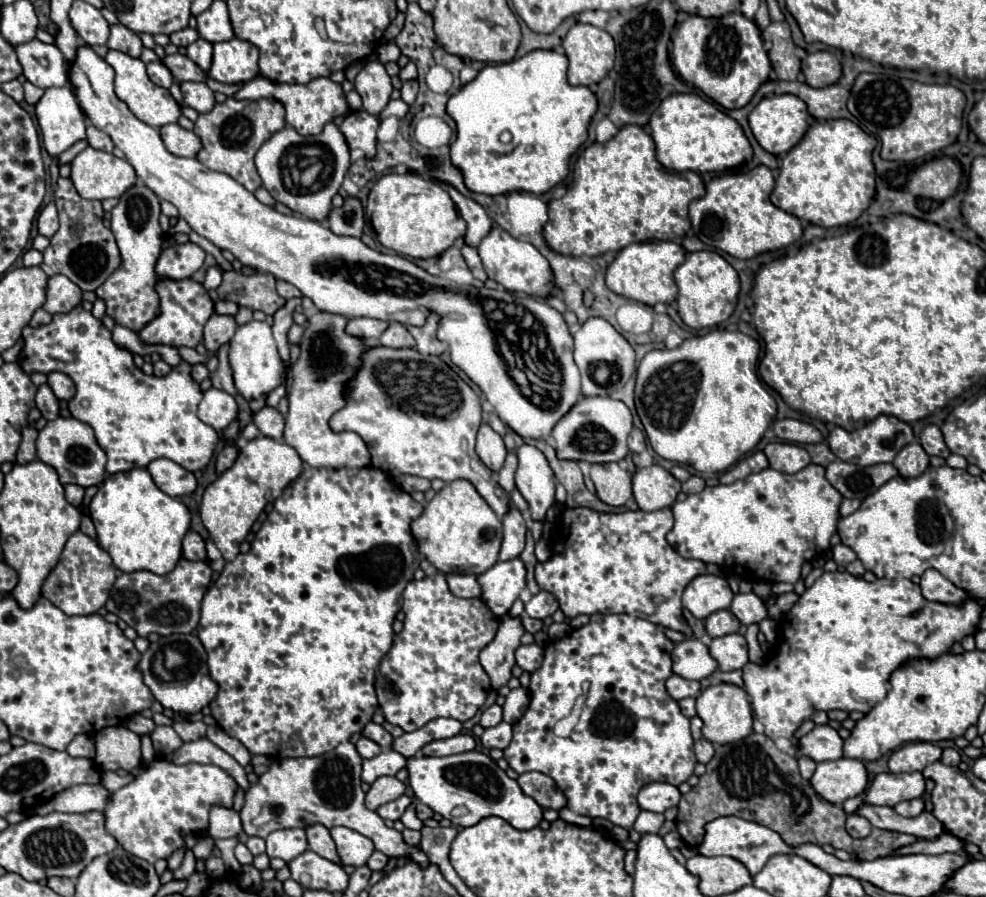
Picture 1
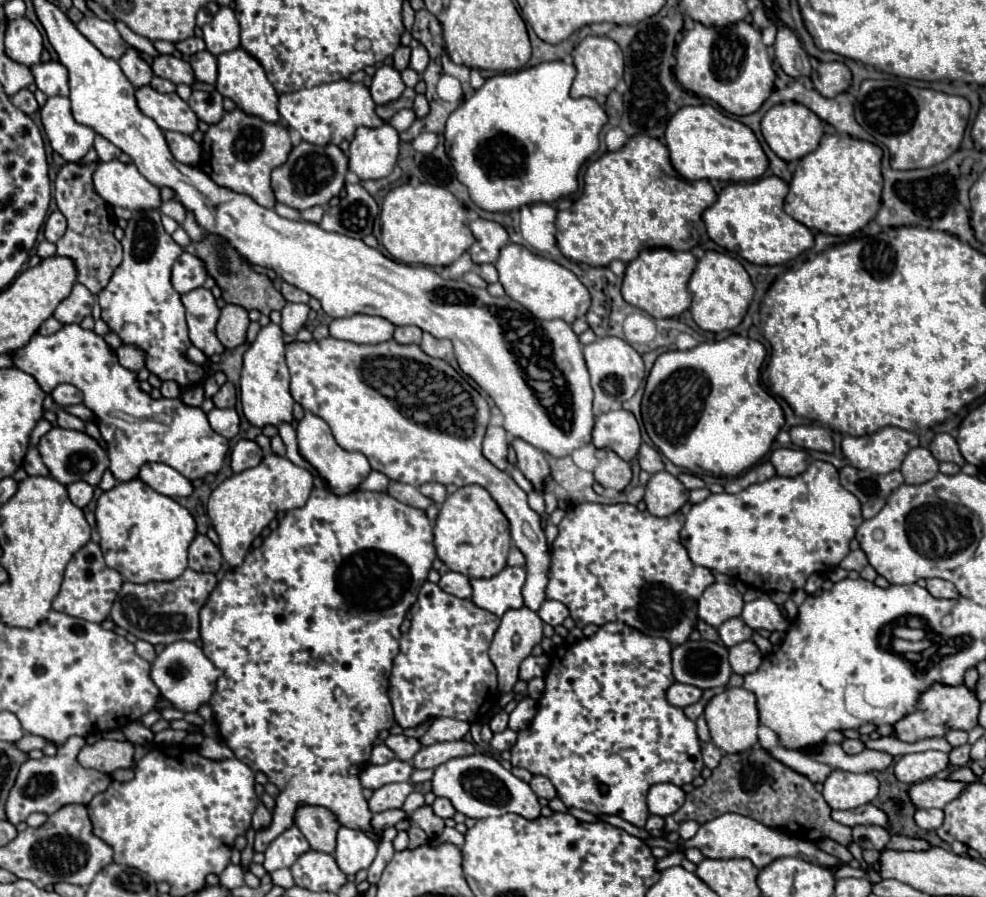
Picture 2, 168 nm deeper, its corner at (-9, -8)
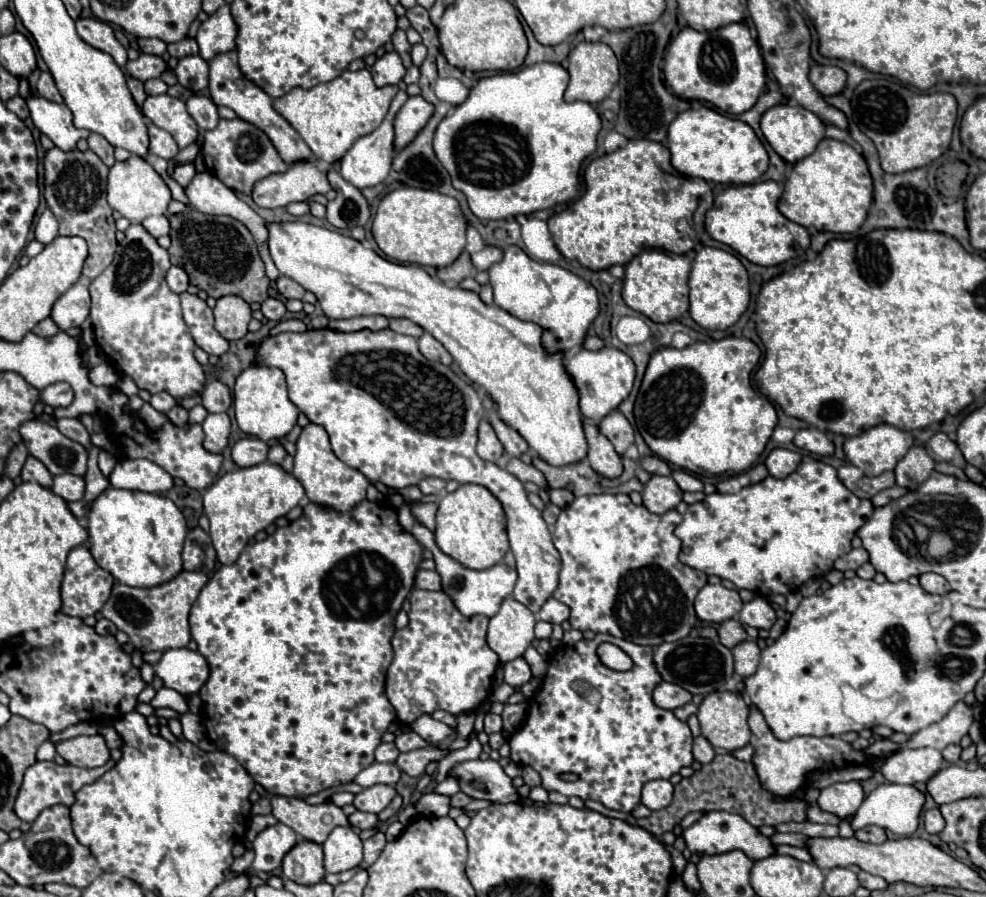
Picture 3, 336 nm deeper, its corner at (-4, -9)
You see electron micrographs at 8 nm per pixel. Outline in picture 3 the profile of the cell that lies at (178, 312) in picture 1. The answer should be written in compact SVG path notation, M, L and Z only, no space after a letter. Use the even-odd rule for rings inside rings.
M188 292L180 294L182 300L182 314L184 314L184 322L190 328L190 334L196 342L196 346L200 346L202 350L206 350L208 354L216 354L222 356L230 342L224 340L216 328L214 328L214 316L212 310L208 308L208 304L204 300L200 300L198 296L192 296Z

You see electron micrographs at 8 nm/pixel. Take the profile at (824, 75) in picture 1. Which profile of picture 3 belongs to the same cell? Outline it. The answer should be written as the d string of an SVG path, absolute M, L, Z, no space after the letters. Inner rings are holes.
M812 66L810 68L812 86L824 96L836 96L846 88L846 72L836 66Z

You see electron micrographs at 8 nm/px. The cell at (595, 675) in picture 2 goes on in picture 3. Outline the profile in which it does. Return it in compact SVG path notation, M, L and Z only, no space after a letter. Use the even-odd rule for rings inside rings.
M596 634L594 640L580 640L572 646L560 648L548 662L550 668L544 684L529 702L526 724L508 740L512 748L512 762L532 766L542 776L542 786L546 790L558 790L568 798L578 796L582 800L598 800L610 810L630 812L636 804L640 804L640 790L648 780L670 778L682 766L692 764L692 732L688 724L678 720L672 710L662 710L652 702L652 690L662 680L652 664L652 648L608 634ZM602 642L620 646L634 660L634 668L628 672L608 670L596 656L596 648ZM562 772L574 772L578 774L578 780L564 782L558 778Z

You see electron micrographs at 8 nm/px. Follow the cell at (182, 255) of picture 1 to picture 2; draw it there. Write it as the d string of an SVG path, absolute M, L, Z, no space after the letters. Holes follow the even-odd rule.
M183 251L181 257L175 261L173 273L171 273L171 283L173 283L175 291L189 293L189 291L201 287L205 283L205 279L207 279L205 263L201 263L201 259L197 259L195 255Z

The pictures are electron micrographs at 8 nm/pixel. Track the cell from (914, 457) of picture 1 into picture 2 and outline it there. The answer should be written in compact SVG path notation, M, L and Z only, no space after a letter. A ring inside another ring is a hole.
M915 447L913 451L907 453L907 457L901 465L901 473L905 477L905 483L921 485L921 483L931 481L939 473L939 463L937 463L937 459L933 459L929 449Z

